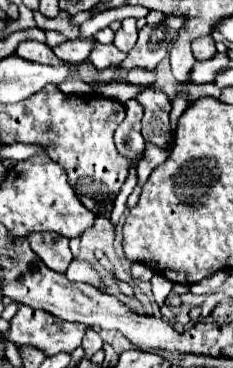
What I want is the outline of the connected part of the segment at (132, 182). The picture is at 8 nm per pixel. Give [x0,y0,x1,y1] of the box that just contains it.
[112,167,136,226]

